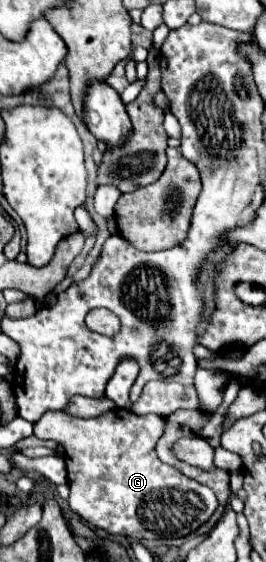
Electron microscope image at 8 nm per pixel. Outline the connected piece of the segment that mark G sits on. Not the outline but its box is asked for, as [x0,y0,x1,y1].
[35,409,217,539]

